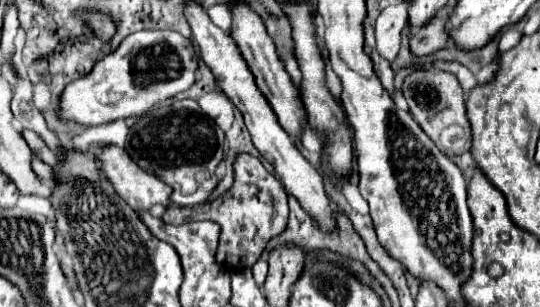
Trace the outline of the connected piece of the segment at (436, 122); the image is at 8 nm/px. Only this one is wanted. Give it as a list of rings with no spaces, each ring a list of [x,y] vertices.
[[[418,70],[406,78],[402,92],[414,120],[446,156],[460,156],[464,152],[470,152],[472,130],[466,118],[464,92],[454,74],[440,70]]]

